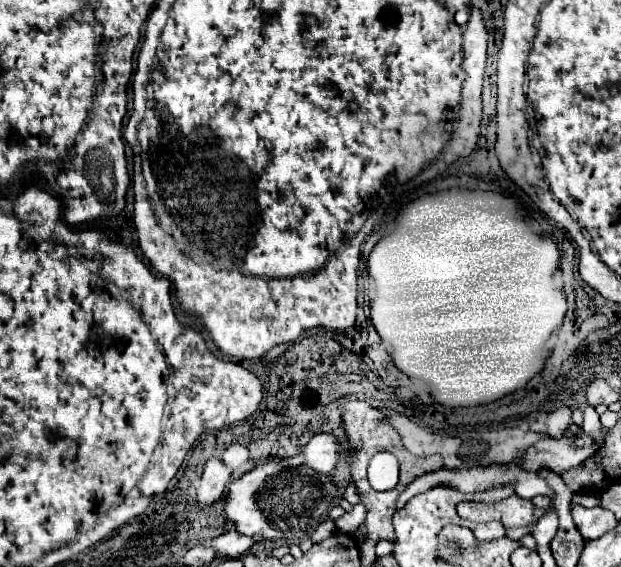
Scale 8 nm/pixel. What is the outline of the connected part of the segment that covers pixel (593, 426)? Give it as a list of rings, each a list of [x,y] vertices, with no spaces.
[[[587,406],[585,408],[585,422],[583,422],[583,432],[589,434],[593,440],[599,440],[603,438],[601,432],[603,432],[603,426],[599,422],[599,414],[595,412],[593,406]]]

